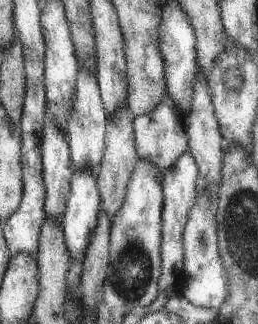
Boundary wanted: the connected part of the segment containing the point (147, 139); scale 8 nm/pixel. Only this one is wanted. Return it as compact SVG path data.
M164 95L162 102L149 114L134 117L134 144L140 160L149 160L160 171L168 169L187 149L187 134L184 116Z

